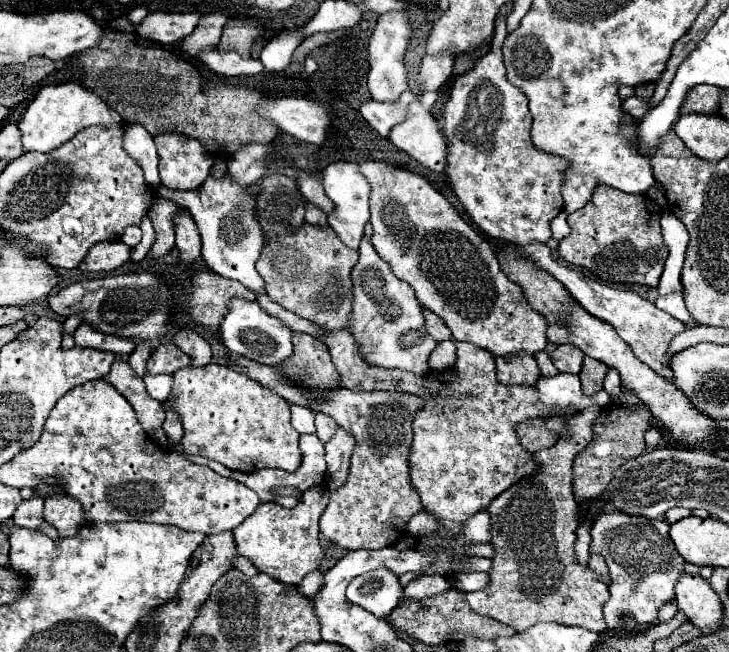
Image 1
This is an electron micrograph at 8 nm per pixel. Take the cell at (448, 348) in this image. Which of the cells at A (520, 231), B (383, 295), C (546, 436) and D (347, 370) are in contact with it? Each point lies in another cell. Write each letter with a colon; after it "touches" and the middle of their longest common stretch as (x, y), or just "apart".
A: apart
B: touches (428, 357)
C: apart
D: touches (452, 367)

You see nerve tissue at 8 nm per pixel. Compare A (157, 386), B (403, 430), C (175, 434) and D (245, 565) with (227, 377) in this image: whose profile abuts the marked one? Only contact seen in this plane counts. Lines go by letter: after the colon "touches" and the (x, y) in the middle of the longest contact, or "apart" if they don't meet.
A: touches (171, 388)
B: touches (260, 383)
C: touches (180, 422)
D: apart

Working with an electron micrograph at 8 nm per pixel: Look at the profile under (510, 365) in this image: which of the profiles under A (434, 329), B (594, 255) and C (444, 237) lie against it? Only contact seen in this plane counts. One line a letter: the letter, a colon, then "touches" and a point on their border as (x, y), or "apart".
A: apart
B: apart
C: touches (515, 354)

